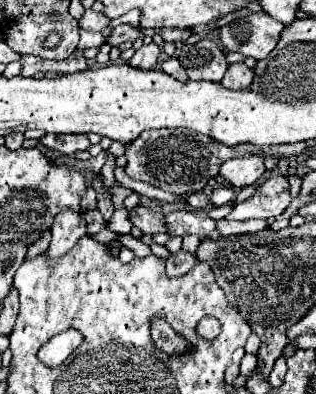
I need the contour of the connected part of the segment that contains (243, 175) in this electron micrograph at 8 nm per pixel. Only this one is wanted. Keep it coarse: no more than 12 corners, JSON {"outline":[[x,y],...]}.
{"outline":[[262,157],[226,161],[220,177],[236,189],[264,173]]}

